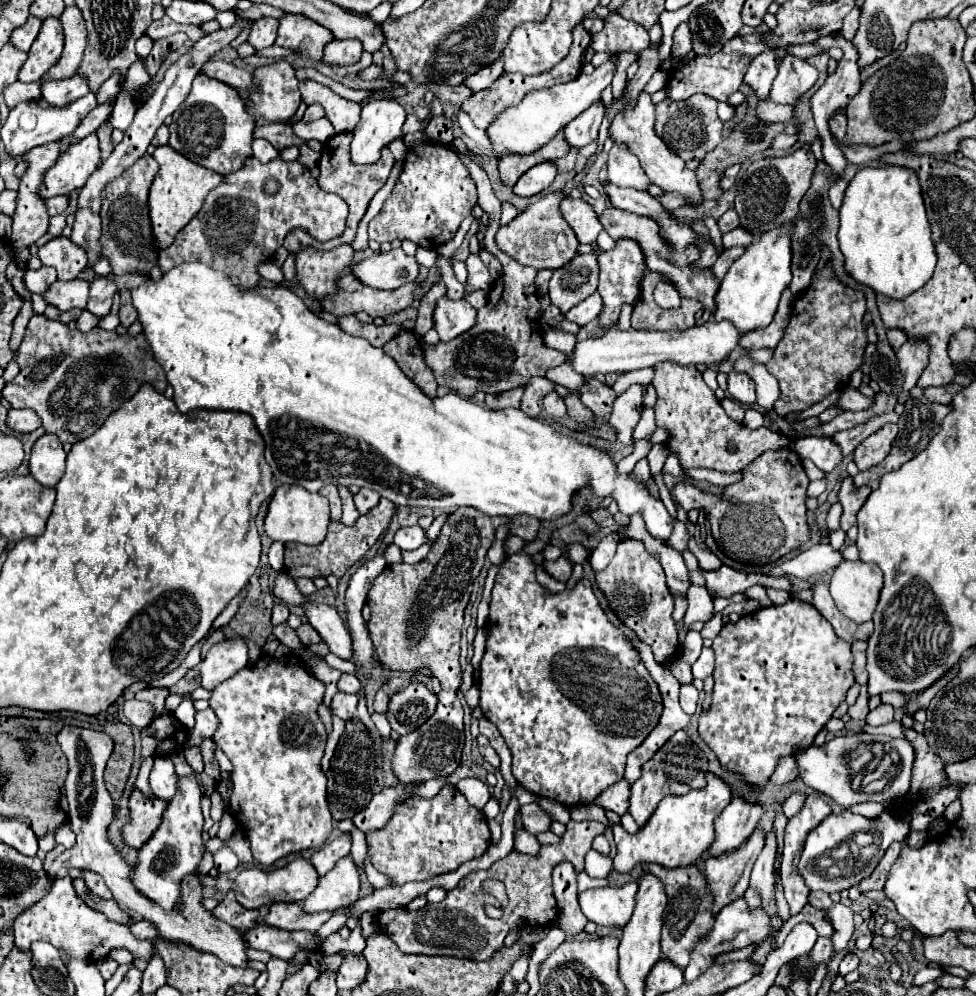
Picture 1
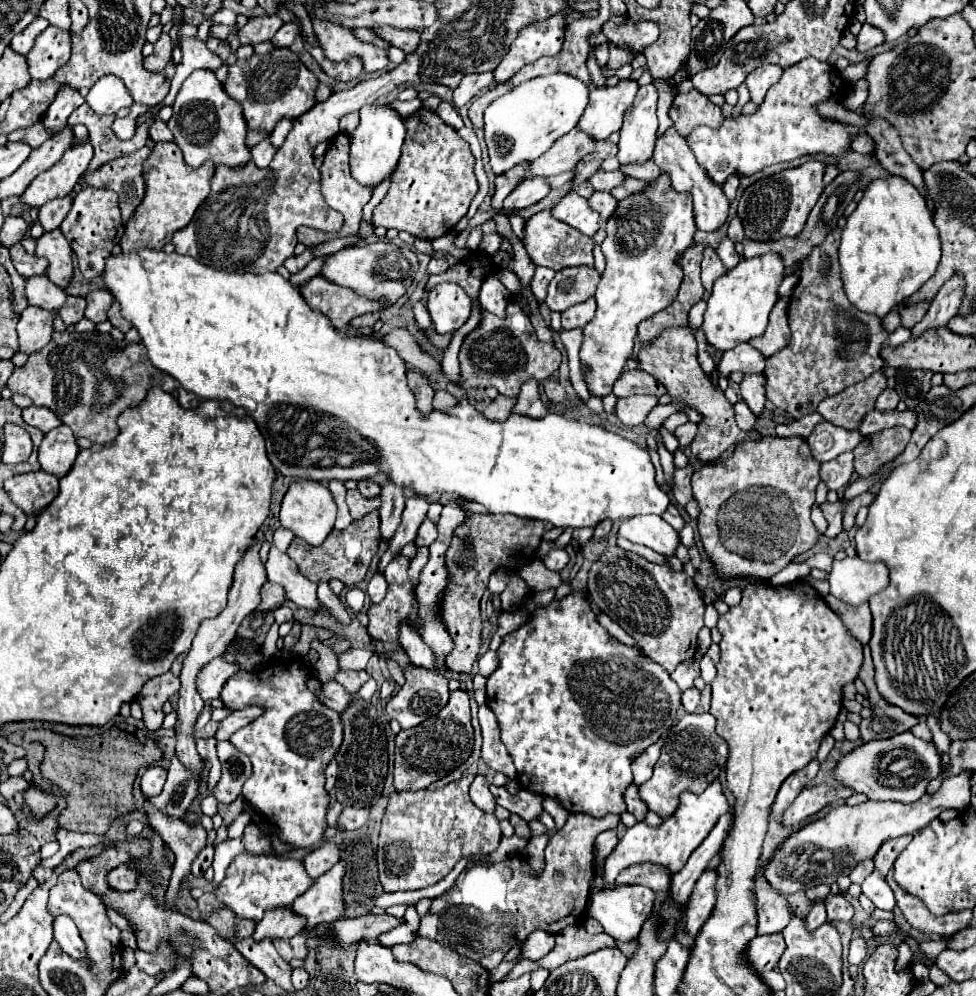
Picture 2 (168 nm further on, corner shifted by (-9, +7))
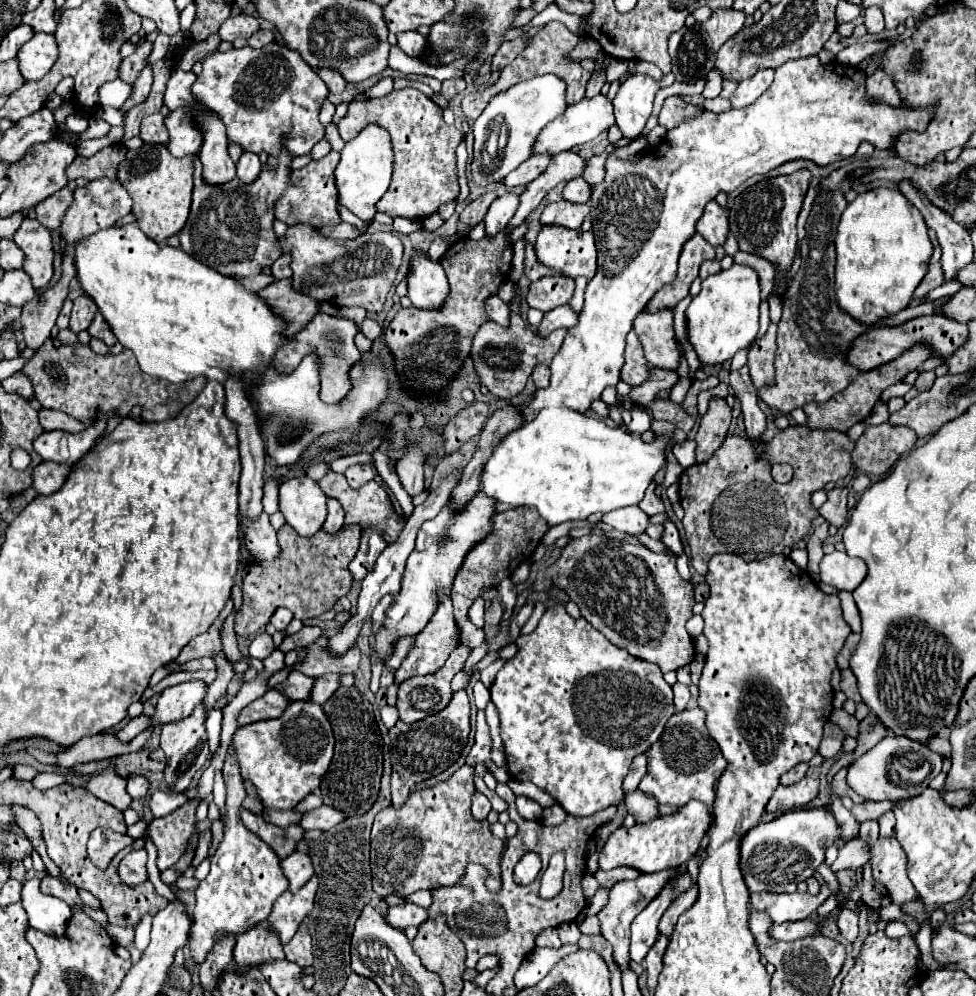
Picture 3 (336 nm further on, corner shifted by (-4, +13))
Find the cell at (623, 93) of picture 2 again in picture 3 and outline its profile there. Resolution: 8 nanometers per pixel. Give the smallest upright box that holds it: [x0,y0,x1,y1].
[534,95,614,155]

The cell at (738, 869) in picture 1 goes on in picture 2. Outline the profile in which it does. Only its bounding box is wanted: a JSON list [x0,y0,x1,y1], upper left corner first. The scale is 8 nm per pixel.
[687,869,717,937]

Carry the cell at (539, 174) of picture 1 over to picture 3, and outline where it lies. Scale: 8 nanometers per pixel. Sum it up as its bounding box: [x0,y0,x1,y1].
[484,191,516,237]

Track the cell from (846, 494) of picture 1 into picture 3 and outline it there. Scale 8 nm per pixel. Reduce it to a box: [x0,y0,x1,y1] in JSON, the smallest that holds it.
[818,487,848,527]

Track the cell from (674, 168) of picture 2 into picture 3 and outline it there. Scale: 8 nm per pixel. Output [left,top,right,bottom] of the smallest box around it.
[698,201,728,247]

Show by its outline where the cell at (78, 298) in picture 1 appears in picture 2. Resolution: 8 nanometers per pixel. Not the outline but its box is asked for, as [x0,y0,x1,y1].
[27,275,67,311]

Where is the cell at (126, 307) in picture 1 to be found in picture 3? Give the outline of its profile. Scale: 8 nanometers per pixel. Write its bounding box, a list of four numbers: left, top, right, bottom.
[88,313,116,347]

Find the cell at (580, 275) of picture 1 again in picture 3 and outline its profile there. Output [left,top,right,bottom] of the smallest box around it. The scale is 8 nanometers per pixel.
[526,277,574,311]

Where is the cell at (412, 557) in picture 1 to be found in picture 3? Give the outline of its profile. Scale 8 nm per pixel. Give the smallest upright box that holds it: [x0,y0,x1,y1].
[398,645,472,723]

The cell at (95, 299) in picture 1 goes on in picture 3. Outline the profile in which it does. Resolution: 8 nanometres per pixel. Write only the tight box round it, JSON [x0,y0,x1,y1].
[68,295,96,335]

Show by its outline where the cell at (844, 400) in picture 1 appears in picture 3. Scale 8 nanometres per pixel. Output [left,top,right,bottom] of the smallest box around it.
[882,383,910,401]

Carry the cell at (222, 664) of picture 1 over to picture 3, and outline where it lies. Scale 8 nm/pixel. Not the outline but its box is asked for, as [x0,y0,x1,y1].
[150,681,208,727]

